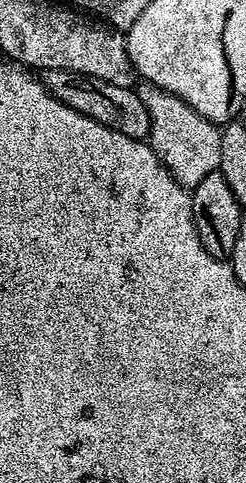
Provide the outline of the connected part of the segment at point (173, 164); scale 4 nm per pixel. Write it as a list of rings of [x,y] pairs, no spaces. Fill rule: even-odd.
[[[143,81],[135,87],[137,97],[145,101],[145,109],[149,109],[151,133],[149,142],[157,157],[167,166],[167,172],[188,189],[194,189],[209,173],[219,170],[221,161],[221,130],[216,124],[201,117],[181,97],[171,95],[157,85]]]

